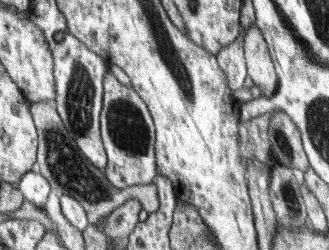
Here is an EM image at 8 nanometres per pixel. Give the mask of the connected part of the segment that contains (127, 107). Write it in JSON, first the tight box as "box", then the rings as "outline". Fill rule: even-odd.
{"box":[100,68,157,189],"outline":[[[112,68],[107,69],[103,77],[103,109],[100,113],[100,134],[107,155],[107,167],[103,170],[109,183],[117,189],[125,189],[136,185],[150,184],[157,175],[157,163],[155,155],[156,131],[154,121],[148,111],[146,103],[135,91],[133,86],[123,85],[115,77]]]}

